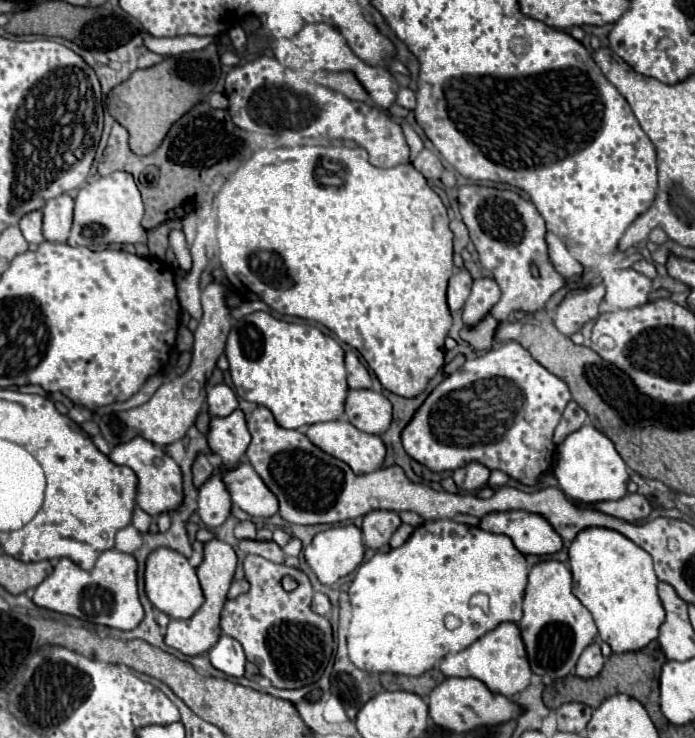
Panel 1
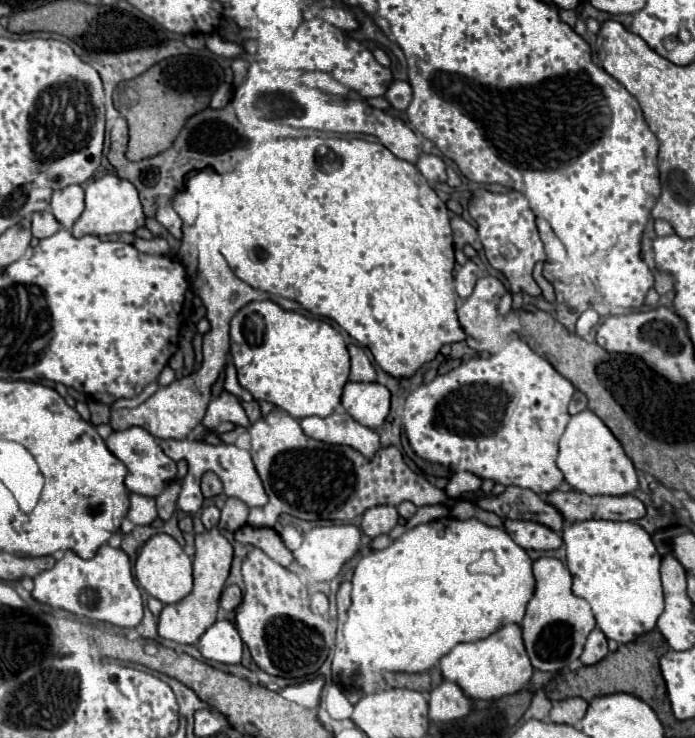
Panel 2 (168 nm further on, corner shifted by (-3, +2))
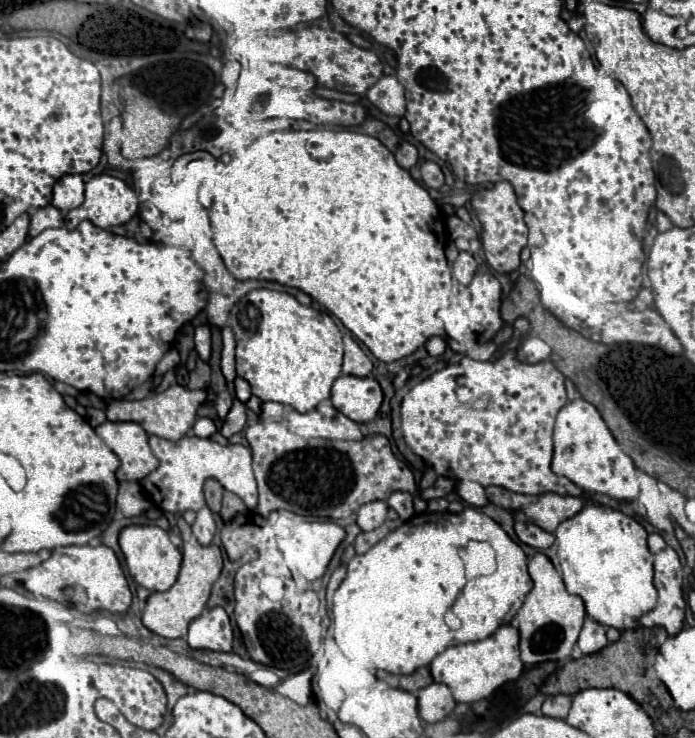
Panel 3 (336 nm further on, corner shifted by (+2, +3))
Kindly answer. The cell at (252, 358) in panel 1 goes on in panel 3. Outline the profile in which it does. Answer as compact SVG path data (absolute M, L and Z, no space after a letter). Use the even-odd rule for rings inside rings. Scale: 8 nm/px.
M254 290L232 308L228 324L236 336L236 374L250 384L254 396L286 404L302 414L330 398L330 388L342 368L342 332L326 312L302 306L284 292Z

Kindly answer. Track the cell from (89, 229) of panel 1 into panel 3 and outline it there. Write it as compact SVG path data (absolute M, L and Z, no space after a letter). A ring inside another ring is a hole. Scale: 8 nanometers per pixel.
M100 174L86 184L86 200L76 210L64 216L68 230L88 220L98 228L112 228L126 224L138 212L136 192L122 180Z

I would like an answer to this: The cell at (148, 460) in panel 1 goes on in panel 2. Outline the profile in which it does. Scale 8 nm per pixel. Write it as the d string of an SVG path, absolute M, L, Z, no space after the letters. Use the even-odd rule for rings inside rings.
M129 427L125 431L113 431L107 437L107 447L109 451L121 459L127 467L127 477L125 477L125 487L131 493L139 493L139 495L147 495L147 497L157 497L165 487L167 481L173 479L177 475L177 465L173 459L169 459L161 447L157 445L155 437L149 435L149 431L145 431L143 427Z

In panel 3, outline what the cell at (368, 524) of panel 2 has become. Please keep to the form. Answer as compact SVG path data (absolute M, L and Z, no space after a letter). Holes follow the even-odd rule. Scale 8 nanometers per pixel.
M368 502L358 510L358 526L360 530L376 530L378 526L382 526L386 522L386 514L388 514L388 504L386 502Z

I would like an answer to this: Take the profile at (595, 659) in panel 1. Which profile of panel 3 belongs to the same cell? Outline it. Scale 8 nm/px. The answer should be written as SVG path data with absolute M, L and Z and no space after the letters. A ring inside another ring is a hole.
M586 618L580 638L578 638L578 648L582 650L582 654L594 654L594 652L602 650L606 644L608 644L606 628L602 624L598 624L596 620Z

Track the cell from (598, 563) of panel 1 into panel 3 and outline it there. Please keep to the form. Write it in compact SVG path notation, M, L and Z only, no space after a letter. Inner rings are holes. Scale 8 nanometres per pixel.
M590 504L564 520L554 530L554 536L566 590L584 600L586 614L592 620L624 630L624 618L638 620L656 606L658 592L652 582L654 556L646 544L648 532L634 518L600 504Z

